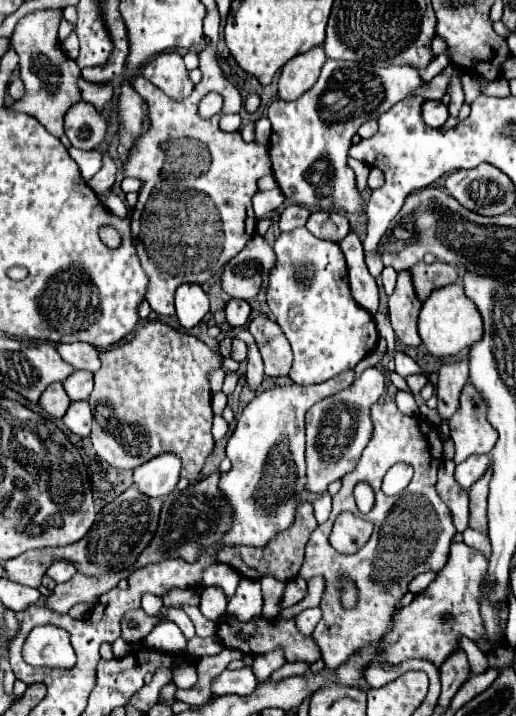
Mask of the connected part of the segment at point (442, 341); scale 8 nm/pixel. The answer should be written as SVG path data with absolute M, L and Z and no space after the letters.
M450 284L432 290L432 294L422 304L418 316L418 334L432 356L454 356L482 338L482 316L478 316L474 304L466 300L462 286Z

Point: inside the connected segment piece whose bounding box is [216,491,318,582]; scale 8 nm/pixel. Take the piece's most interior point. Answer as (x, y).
(282, 557)

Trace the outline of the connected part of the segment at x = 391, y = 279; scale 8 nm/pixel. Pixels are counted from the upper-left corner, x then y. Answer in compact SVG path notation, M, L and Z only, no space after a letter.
M384 267L382 270L382 282L386 294L394 292L394 284L397 282L397 272L392 270L392 267Z

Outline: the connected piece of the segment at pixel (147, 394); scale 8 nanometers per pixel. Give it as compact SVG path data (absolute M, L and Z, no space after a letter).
M146 322L132 340L110 348L100 354L102 368L94 374L94 390L88 398L92 416L98 426L92 426L92 446L100 460L120 470L134 470L144 462L170 452L182 460L182 478L196 480L204 460L214 448L210 434L212 408L210 408L210 384L208 372L220 368L220 358L196 336L178 332L176 328L162 322Z

